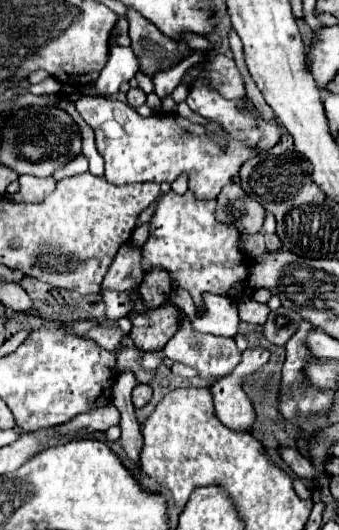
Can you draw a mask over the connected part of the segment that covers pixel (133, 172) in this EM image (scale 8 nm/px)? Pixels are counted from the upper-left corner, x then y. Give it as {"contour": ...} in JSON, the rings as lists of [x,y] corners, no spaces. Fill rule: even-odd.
{"contour":[[[86,95],[76,103],[78,113],[84,117],[84,121],[94,129],[96,133],[96,147],[100,155],[106,161],[106,181],[112,181],[114,185],[126,185],[126,183],[138,183],[138,181],[154,181],[154,183],[172,183],[180,173],[188,173],[190,177],[190,191],[198,199],[216,199],[220,189],[232,181],[234,175],[238,175],[242,163],[256,153],[270,149],[278,139],[280,139],[280,127],[276,123],[266,123],[262,121],[260,113],[254,109],[258,115],[258,127],[262,129],[262,143],[256,149],[250,149],[236,141],[232,135],[228,135],[224,129],[220,129],[214,121],[206,121],[206,125],[194,125],[192,121],[180,117],[180,115],[158,115],[158,117],[142,117],[136,113],[134,107],[114,101],[110,97],[98,97],[98,95]],[[224,135],[230,141],[230,147],[224,151],[222,147],[216,145],[216,137]]]}

